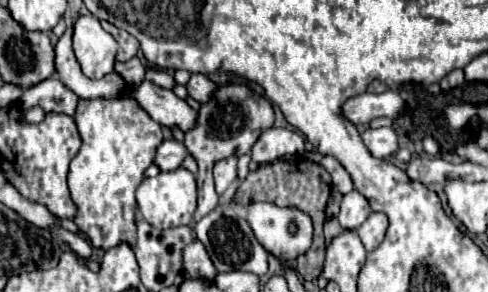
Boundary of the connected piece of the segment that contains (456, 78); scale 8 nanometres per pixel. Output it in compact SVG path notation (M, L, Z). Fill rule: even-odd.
M454 69L452 73L448 73L442 81L440 81L440 89L442 91L450 91L454 87L464 85L464 71L462 69Z

